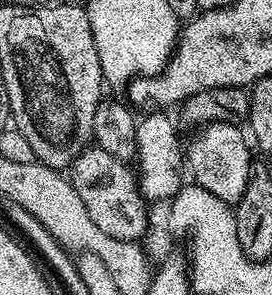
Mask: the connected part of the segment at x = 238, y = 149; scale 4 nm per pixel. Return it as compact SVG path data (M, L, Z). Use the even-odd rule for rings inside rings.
M235 121L208 122L195 131L196 139L186 146L186 170L192 173L191 181L195 185L206 188L206 192L218 196L218 200L234 204L242 200L242 192L246 192L246 184L251 180L252 150L245 131L239 130ZM244 134L245 138L244 139ZM248 142L249 146L248 147Z

